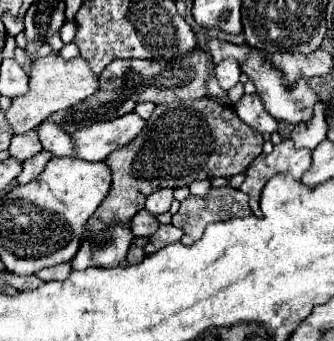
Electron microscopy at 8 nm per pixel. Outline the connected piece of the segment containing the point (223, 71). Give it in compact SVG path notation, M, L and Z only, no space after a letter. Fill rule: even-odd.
M234 58L222 60L222 64L216 66L216 80L222 90L230 90L240 78L240 64Z

